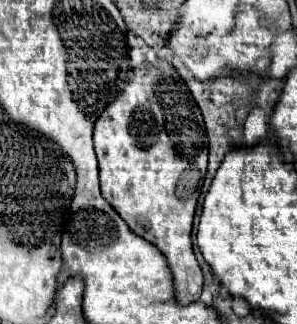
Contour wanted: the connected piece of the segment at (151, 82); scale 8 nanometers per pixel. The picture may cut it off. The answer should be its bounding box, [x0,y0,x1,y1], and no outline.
[94,59,208,305]

